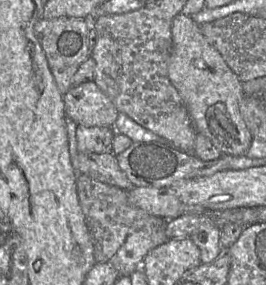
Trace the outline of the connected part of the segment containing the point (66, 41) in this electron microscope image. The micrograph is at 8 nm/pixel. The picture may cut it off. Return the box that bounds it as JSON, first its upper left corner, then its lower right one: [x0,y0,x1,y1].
[34,16,90,96]

